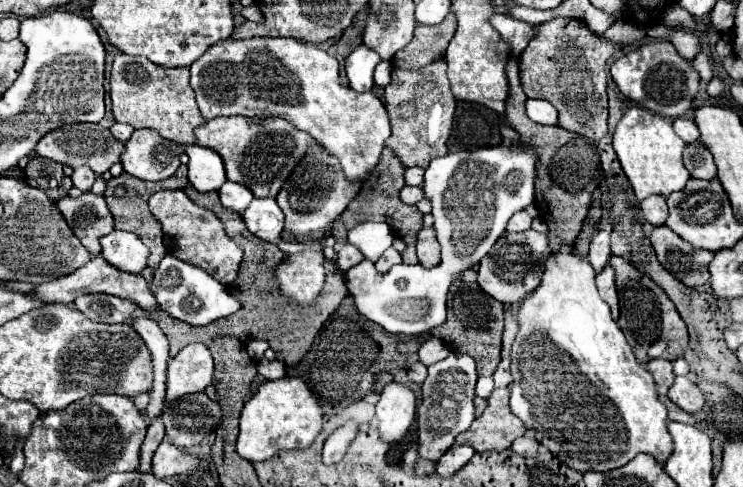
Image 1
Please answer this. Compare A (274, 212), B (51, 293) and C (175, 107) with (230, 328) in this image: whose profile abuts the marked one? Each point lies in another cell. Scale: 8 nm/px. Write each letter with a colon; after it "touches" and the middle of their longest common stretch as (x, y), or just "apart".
A: touches (253, 234)
B: touches (146, 309)
C: apart

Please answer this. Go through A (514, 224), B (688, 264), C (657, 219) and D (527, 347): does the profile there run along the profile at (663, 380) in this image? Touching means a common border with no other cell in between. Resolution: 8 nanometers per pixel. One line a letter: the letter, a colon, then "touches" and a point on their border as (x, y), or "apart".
A: apart
B: apart
C: apart
D: touches (653, 378)

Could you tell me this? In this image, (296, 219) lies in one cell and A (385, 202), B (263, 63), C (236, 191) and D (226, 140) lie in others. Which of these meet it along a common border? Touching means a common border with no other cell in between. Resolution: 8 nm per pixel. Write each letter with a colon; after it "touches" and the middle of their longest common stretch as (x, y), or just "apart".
A: touches (340, 215)
B: touches (339, 161)
C: apart
D: touches (293, 168)

